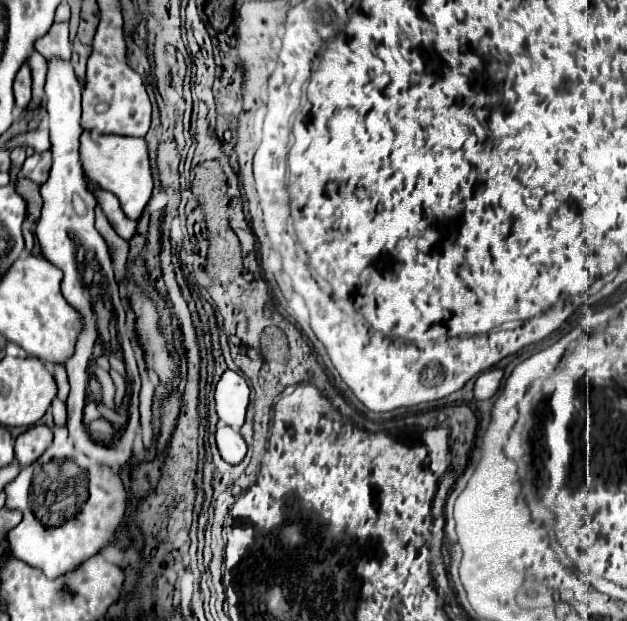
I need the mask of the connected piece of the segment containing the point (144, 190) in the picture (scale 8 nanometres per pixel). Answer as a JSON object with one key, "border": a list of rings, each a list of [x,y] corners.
{"border":[[[83,131],[81,135],[81,161],[83,171],[99,183],[101,189],[111,191],[119,201],[125,215],[133,221],[141,219],[141,213],[149,205],[153,195],[153,169],[147,151],[147,141],[139,137],[119,137],[119,135],[95,135]]]}

